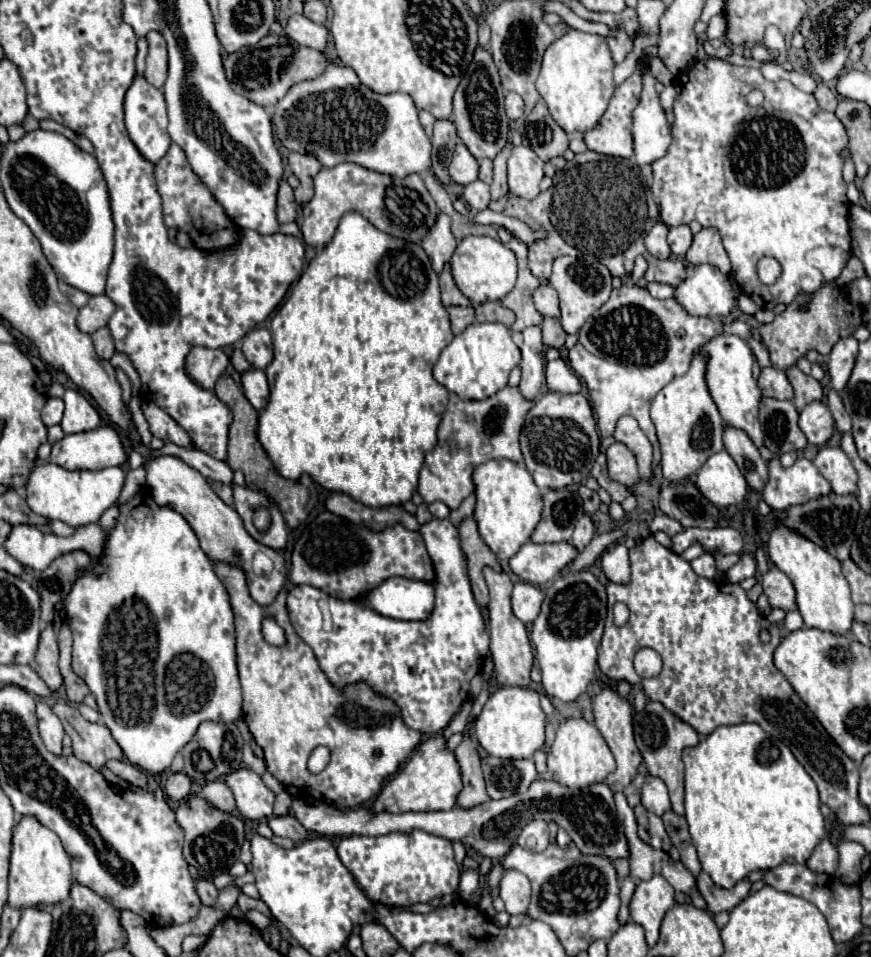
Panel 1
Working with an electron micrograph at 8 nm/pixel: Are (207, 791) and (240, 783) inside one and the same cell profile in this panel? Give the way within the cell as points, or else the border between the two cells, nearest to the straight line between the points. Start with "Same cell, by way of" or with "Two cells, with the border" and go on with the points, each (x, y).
Two cells, with the border (223, 779), (226, 781), (226, 784), (228, 784), (228, 786), (232, 789), (232, 794), (234, 794), (235, 805), (237, 808), (236, 812)

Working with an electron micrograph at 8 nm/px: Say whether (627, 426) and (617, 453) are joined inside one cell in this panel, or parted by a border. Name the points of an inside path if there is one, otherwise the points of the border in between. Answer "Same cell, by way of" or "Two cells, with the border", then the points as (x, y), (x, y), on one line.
Two cells, with the border (616, 441), (622, 442), (622, 444), (625, 444), (634, 453), (634, 456), (637, 460), (637, 467), (641, 476), (642, 483)

